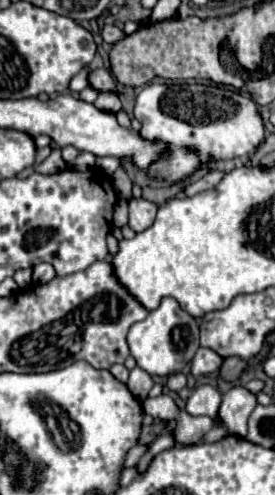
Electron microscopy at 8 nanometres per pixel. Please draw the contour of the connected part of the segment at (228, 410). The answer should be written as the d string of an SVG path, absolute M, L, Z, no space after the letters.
M234 386L222 396L222 406L220 406L220 420L224 426L230 430L230 434L236 436L246 436L246 422L252 410L256 408L256 394L246 390L244 386Z

